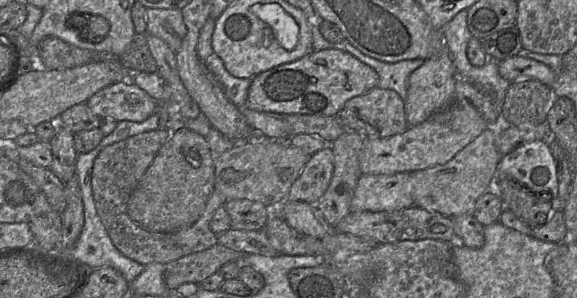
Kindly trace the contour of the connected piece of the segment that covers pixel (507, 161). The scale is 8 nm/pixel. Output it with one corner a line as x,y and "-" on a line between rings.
545,140
528,142
504,155
497,177
509,177
535,194
549,192
557,207
557,163

